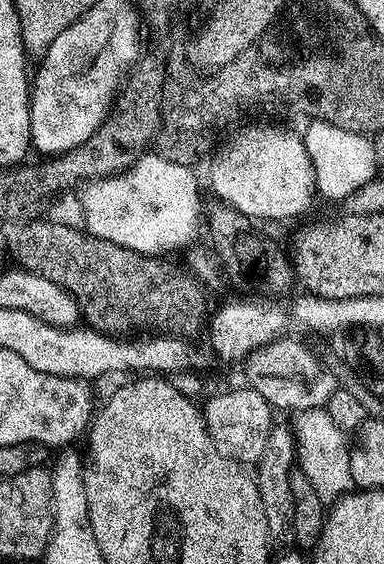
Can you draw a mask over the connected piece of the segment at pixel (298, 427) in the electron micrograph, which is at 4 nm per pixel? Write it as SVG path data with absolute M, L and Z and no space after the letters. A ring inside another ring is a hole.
M325 408L309 409L297 414L293 418L292 428L299 445L297 468L308 475L308 483L312 483L316 495L324 503L337 503L355 488L352 479L352 463L350 462L350 446L347 434L332 423L332 415L328 415Z

